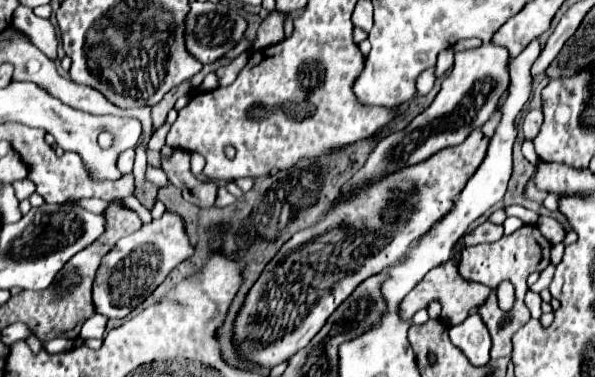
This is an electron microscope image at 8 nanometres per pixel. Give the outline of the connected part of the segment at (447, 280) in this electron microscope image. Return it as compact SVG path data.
M450 259L448 263L444 263L442 267L430 271L430 275L426 275L426 279L422 279L422 283L418 283L418 287L414 287L414 291L410 291L410 295L406 295L400 311L402 311L402 319L410 321L412 315L420 309L426 309L430 301L440 301L440 307L442 307L442 313L440 313L440 319L446 321L448 325L458 325L462 323L470 311L476 311L484 299L490 295L491 290L480 283L470 283L470 281L464 281L458 273L458 265L454 259Z

